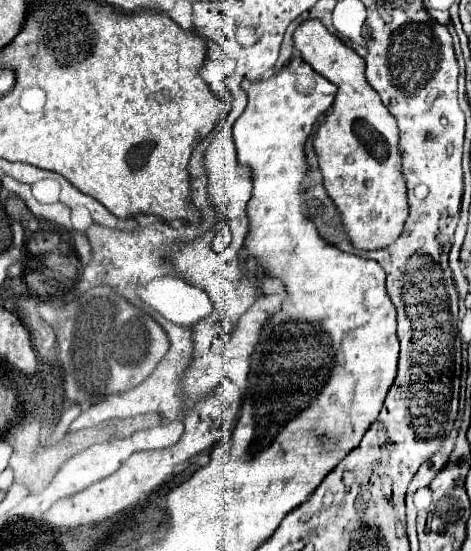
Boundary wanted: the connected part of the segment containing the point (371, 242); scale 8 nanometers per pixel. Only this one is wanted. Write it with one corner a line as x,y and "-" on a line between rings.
303,21
293,33
293,49
313,71
338,87
335,101
317,129
313,147
327,195
335,201
343,217
343,229
359,249
389,247
399,239
409,217
397,121
367,83
363,59
339,37
331,35
323,23

